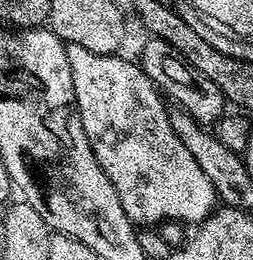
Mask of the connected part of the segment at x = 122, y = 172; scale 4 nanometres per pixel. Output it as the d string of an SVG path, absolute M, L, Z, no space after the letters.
M74 44L67 47L77 113L97 164L111 182L127 218L132 220L134 225L161 226L157 224L163 223L164 220L178 220L181 224L193 224L192 226L200 225L209 219L218 203L215 186L211 186L207 174L199 170L199 162L191 158L191 150L183 146L174 121L172 124L165 113L166 101L162 93L153 87L140 63L133 61L132 64L123 57L121 54L95 54Z

